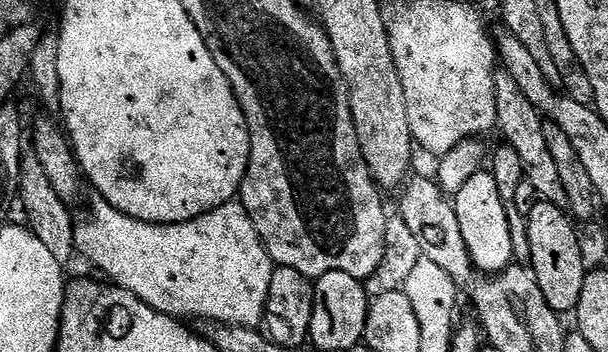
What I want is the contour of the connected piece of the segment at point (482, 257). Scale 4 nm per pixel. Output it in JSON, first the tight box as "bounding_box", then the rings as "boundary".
{"bounding_box":[452,170,514,274],"boundary":[[[482,170],[475,174],[463,185],[463,190],[452,201],[453,212],[457,215],[457,228],[461,231],[461,240],[473,259],[473,264],[481,274],[500,274],[514,263],[513,260],[513,232],[509,229],[509,216],[505,213],[506,201],[499,198],[499,186],[495,186],[495,178],[492,171]]]}

